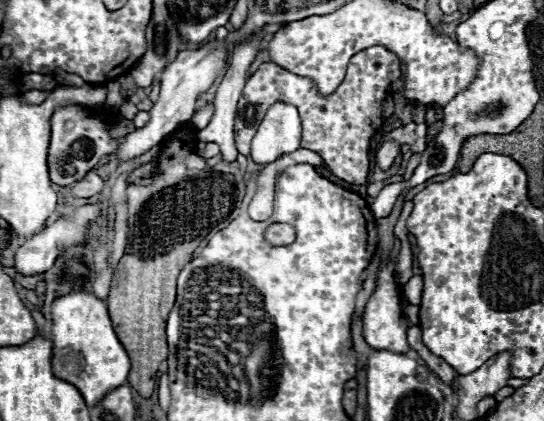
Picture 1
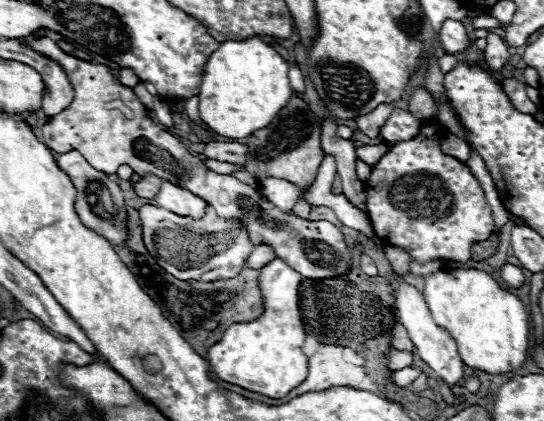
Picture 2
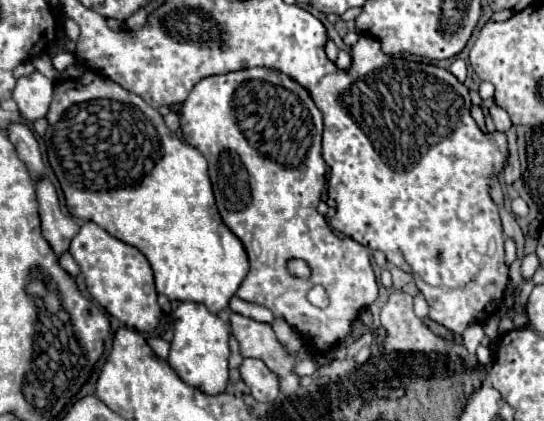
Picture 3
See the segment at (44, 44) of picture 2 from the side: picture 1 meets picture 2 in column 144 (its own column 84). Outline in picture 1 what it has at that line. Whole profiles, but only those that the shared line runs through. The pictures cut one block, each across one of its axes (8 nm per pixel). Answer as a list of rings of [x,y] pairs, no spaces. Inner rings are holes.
[[[68,106],[58,108],[52,116],[52,138],[50,138],[50,150],[48,150],[48,168],[50,168],[50,180],[58,186],[68,186],[72,182],[78,182],[84,178],[84,174],[100,164],[100,160],[112,152],[116,152],[118,140],[114,140],[106,132],[106,124],[112,124],[118,114],[102,110],[98,116],[94,116],[84,106]]]

